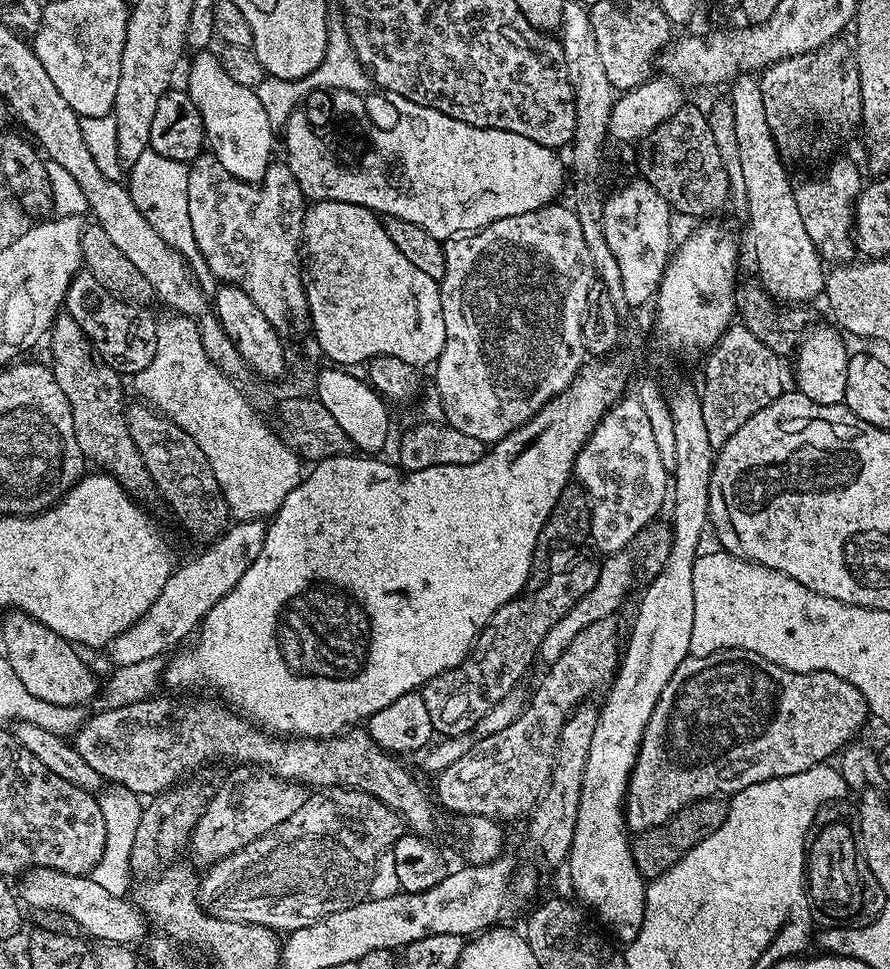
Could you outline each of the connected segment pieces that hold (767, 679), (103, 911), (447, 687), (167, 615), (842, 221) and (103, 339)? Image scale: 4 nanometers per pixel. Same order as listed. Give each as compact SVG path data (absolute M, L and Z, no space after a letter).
M726 648L709 656L689 655L687 660L674 670L674 678L666 682L666 690L662 690L662 698L658 698L658 706L654 706L654 714L650 714L650 722L646 722L644 742L640 745L640 752L636 755L636 768L632 777L628 779L628 797L624 800L624 818L628 822L628 831L632 834L650 831L660 827L671 819L676 812L696 800L708 797L719 797L720 792L735 794L746 786L754 786L758 782L766 782L770 778L782 778L790 774L802 774L814 766L831 761L843 749L844 745L853 739L852 736L864 723L870 720L868 703L862 694L846 678L838 678L838 674L829 672L791 672L782 666L774 666L774 662L766 662L758 654L750 650Z
M30 868L19 877L18 896L25 905L32 908L51 909L61 912L81 928L85 937L93 936L99 942L136 946L149 935L147 916L136 907L131 899L109 894L103 886L92 880L91 875L66 874L49 868Z
M580 560L554 573L537 592L521 594L515 600L506 602L506 606L495 609L487 617L484 629L480 631L467 658L456 668L446 670L424 684L422 695L433 733L444 738L471 733L473 726L505 694L519 685L516 683L527 672L532 658L534 660L539 653L546 630L550 630L550 626L554 626L554 622L558 622L562 614L578 602L578 598L594 590L599 573L600 564L597 561Z
M261 520L237 521L230 527L227 527L220 536L212 540L205 548L202 554L198 555L194 560L173 569L171 575L168 576L163 584L162 590L157 598L151 603L145 612L138 618L138 622L134 622L126 631L117 634L114 639L106 645L106 653L113 660L116 668L122 666L134 666L138 662L146 662L150 658L165 655L168 650L173 651L179 647L188 634L189 636L199 627L201 620L205 614L213 608L241 578L252 564L252 558L256 557L262 548L262 542L265 541L267 525Z
M836 160L821 176L812 176L795 185L799 213L806 233L825 261L848 262L857 255L854 239L856 199L860 197L860 168L852 160Z
M87 270L76 273L70 282L63 307L66 314L83 330L96 352L110 367L125 377L132 378L136 372L149 366L155 350L155 330L157 317L152 317L148 310L134 310L126 300L119 300L110 294Z

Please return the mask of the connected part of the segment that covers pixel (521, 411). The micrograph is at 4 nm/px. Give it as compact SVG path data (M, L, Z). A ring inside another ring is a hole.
M553 202L547 208L537 212L518 214L510 218L502 218L478 232L457 236L443 241L444 257L446 258L446 274L438 283L442 298L442 322L446 322L446 342L442 346L442 354L436 359L436 392L439 407L444 408L443 419L447 425L462 430L491 446L497 440L506 438L516 428L521 428L527 420L546 402L555 396L561 396L570 386L570 382L580 371L586 360L584 351L584 316L588 312L588 295L594 283L594 269L590 250L586 250L586 238L582 238L582 226L578 226L578 218L571 207L563 208L560 202Z

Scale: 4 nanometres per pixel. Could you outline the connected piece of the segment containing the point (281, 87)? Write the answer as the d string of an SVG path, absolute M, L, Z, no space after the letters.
M332 26L328 30L328 41L326 42L326 54L318 66L309 76L304 76L301 80L274 80L265 78L262 83L255 88L258 102L262 104L262 110L266 110L266 118L270 118L270 126L274 130L283 129L284 123L288 120L288 115L294 111L301 103L307 92L312 92L315 88L328 88L338 92L359 92L367 93L370 88L370 80L366 75L364 67L360 65L360 59L354 54L350 46L350 38L342 26Z

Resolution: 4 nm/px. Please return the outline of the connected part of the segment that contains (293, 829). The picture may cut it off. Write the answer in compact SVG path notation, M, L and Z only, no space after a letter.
M321 788L313 791L306 803L297 812L290 814L290 818L286 818L286 822L274 826L274 830L270 830L266 834L262 834L262 838L250 842L250 846L246 846L226 858L217 860L215 864L207 869L208 877L205 875L200 882L200 895L198 897L200 907L208 911L214 918L222 918L230 922L242 922L243 924L261 924L273 930L284 928L285 933L298 930L302 926L310 926L338 910L346 910L350 906L369 899L368 891L370 890L372 875L376 869L376 859L383 852L389 851L392 845L400 839L402 832L401 829L398 830L396 827L401 827L401 824L400 817L382 802L378 802L378 798L374 798L365 792L359 792L357 788Z

